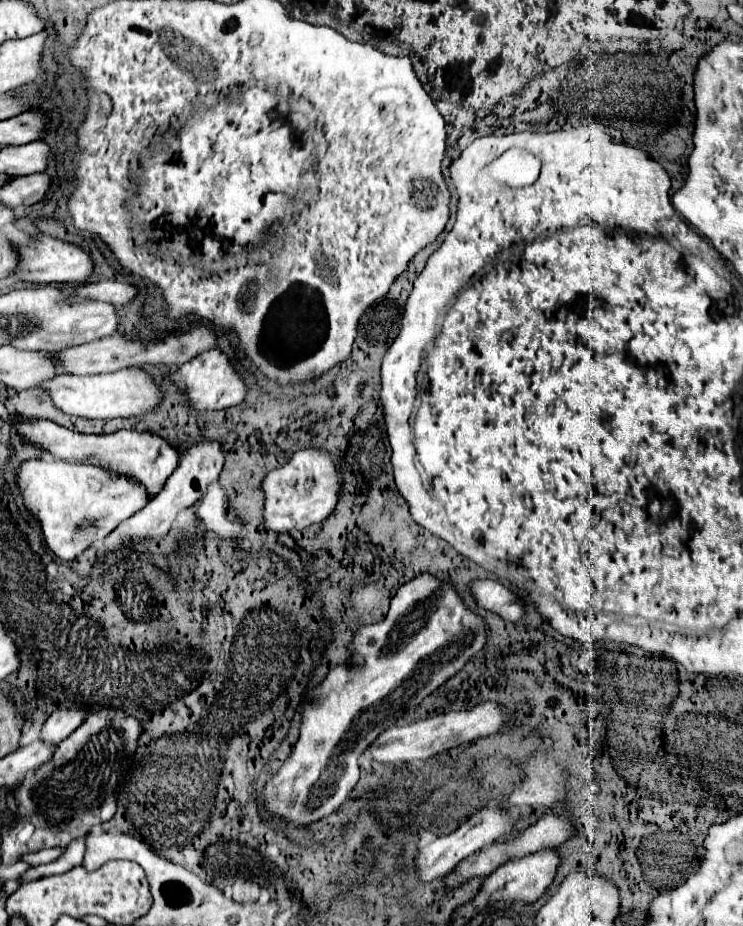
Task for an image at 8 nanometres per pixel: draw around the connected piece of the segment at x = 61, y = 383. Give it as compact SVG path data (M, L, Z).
M123 368L117 372L93 374L93 376L61 374L41 382L39 388L45 394L49 394L49 400L57 410L79 418L135 416L135 414L145 414L157 406L157 386L143 370L135 370L135 368Z

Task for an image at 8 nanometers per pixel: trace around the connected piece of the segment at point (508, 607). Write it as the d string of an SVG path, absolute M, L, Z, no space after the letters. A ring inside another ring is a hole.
M473 580L469 592L481 608L501 616L507 622L519 622L523 616L523 606L517 596L495 580Z

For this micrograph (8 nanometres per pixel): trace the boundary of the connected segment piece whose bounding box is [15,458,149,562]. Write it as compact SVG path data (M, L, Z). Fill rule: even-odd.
M31 458L21 462L15 474L23 504L39 522L47 548L65 562L79 556L93 542L103 540L125 518L133 516L145 502L149 502L141 488L129 488L125 480L115 480L113 474L93 464L65 464L61 460ZM85 520L101 520L101 524L97 524L97 528L77 532L77 524L85 524Z

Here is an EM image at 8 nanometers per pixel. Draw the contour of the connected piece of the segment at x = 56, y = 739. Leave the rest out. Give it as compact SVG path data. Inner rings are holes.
M61 708L47 718L39 732L39 740L45 744L59 744L69 736L69 732L73 732L73 728L77 728L77 724L81 724L83 718L85 712L79 708Z

